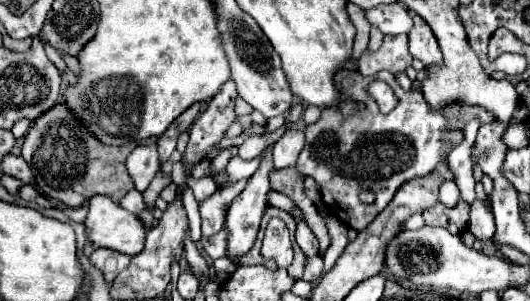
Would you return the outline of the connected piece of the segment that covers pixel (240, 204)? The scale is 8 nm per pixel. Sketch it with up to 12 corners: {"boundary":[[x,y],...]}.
{"boundary":[[273,146],[231,202],[225,228],[235,260],[253,246],[267,208]]}

